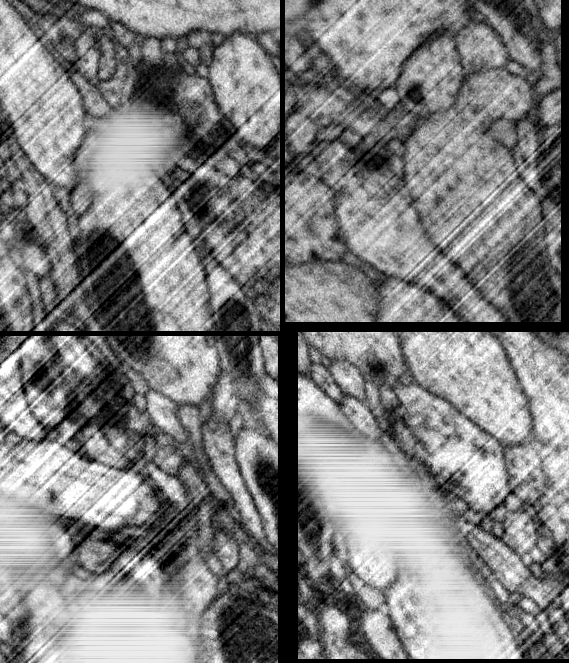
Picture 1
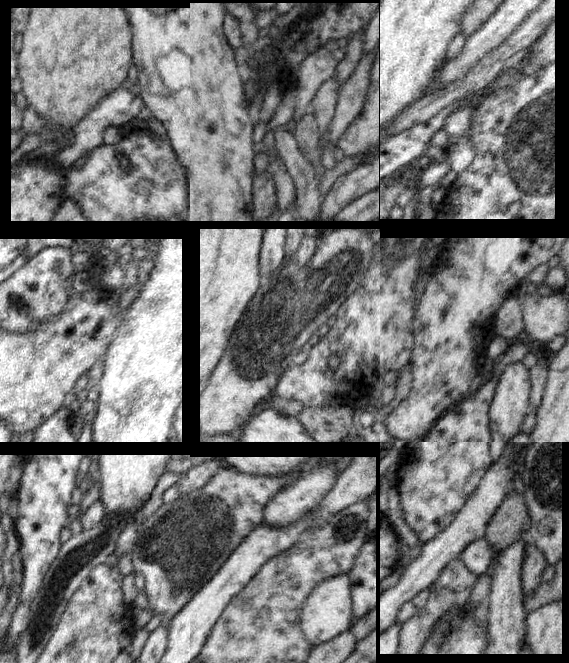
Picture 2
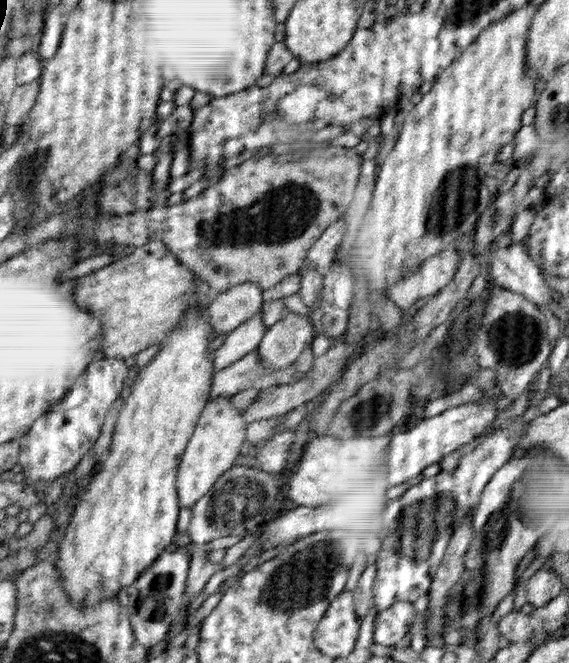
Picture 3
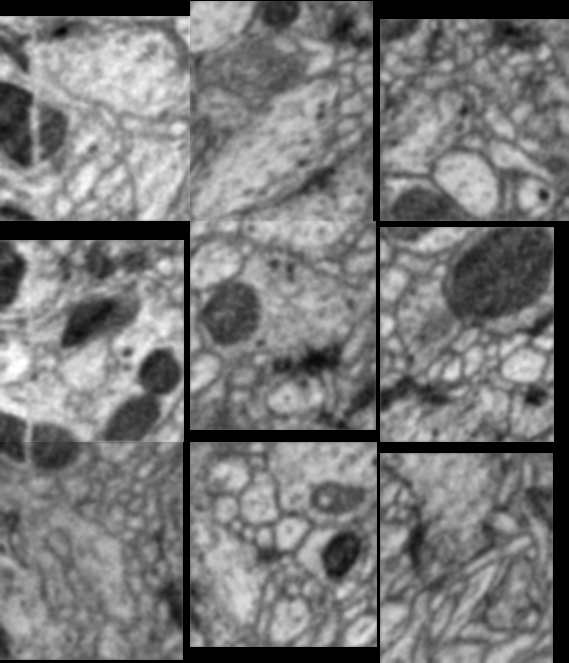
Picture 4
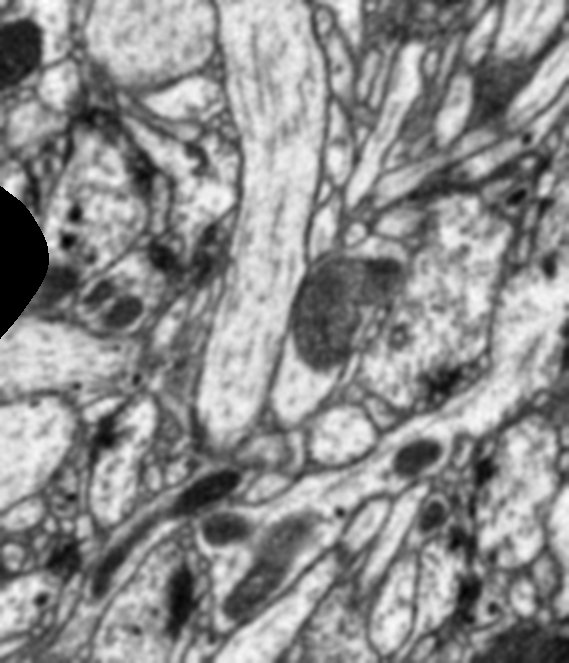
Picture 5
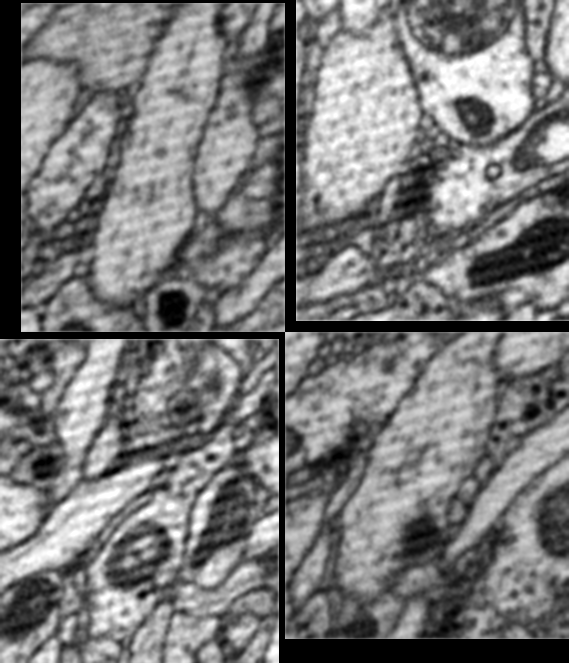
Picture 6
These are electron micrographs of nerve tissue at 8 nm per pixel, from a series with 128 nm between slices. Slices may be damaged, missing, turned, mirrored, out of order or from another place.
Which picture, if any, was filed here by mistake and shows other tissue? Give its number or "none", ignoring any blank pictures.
4

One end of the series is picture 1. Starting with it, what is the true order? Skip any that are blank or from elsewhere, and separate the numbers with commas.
1, 3, 6, 2, 5

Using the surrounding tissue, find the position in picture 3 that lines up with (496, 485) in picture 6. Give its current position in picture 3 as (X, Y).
(533, 151)

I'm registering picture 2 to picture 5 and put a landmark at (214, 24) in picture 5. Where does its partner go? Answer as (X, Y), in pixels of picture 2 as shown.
(134, 25)

